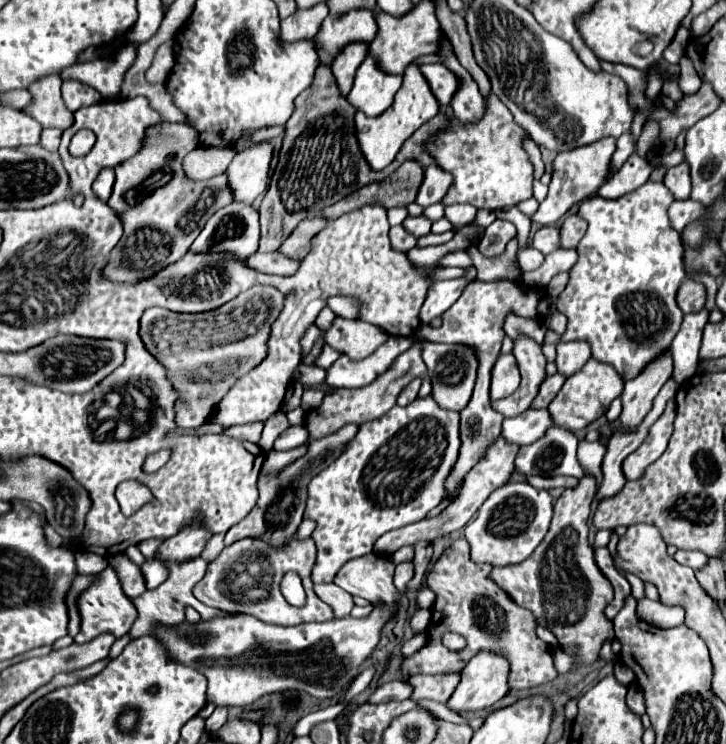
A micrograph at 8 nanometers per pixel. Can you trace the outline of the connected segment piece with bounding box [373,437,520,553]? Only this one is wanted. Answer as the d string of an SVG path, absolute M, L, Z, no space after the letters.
M499 437L485 453L485 457L467 473L465 481L463 481L463 489L457 497L457 501L453 501L447 509L443 509L441 513L437 513L435 517L427 517L419 523L411 523L411 525L405 525L401 529L395 529L395 531L389 531L385 533L383 537L377 539L375 543L375 553L395 553L397 549L401 549L403 545L413 545L417 541L433 541L437 537L447 537L451 531L457 531L461 527L467 525L467 521L477 513L477 509L485 503L485 499L495 491L499 489L501 485L505 485L515 469L513 465L513 459L515 459L515 453L519 451L520 446L517 443L509 443L505 441L503 437Z

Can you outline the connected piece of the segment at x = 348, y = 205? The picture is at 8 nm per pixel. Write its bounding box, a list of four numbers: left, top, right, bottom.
[323,161,423,219]

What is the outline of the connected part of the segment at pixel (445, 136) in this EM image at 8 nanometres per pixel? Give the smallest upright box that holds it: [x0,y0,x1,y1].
[427,93,533,211]

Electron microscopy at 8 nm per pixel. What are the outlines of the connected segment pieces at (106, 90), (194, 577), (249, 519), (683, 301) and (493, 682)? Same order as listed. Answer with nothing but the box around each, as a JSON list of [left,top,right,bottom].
[[61,41,139,99],[129,561,229,639],[225,423,359,545],[677,279,707,313],[447,651,509,711]]

